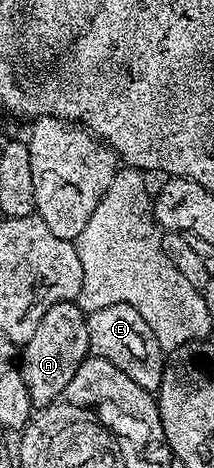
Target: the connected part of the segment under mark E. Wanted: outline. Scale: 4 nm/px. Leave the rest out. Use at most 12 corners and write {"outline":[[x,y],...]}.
{"outline":[[136,307],[88,314],[91,354],[157,394],[164,351]]}

